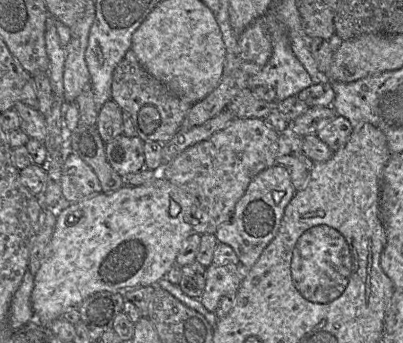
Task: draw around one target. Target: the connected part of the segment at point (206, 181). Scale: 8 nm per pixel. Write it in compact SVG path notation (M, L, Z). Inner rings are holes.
M235 118L225 128L214 133L209 139L188 147L186 150L184 150L182 153L177 155L169 163L163 163L161 167L162 178L165 178L166 180L170 181L172 184L190 193L191 195L196 197L198 200L198 207L197 207L197 211L195 212L195 217L199 219L199 222L198 224L193 225L193 230L195 232L197 232L200 235L215 234L215 232L217 231L220 225L228 222L231 219L234 213L236 203L246 192L246 189L248 188L248 185L250 184L251 180L261 171L277 164L276 163L276 150L277 150L278 138L279 138L279 133L277 133L273 128L268 126L263 119Z

